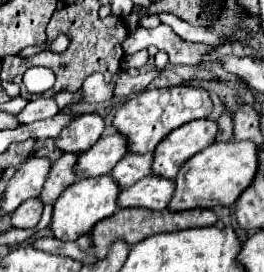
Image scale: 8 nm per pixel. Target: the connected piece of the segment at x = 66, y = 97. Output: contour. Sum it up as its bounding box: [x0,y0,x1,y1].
[53,90,82,108]

